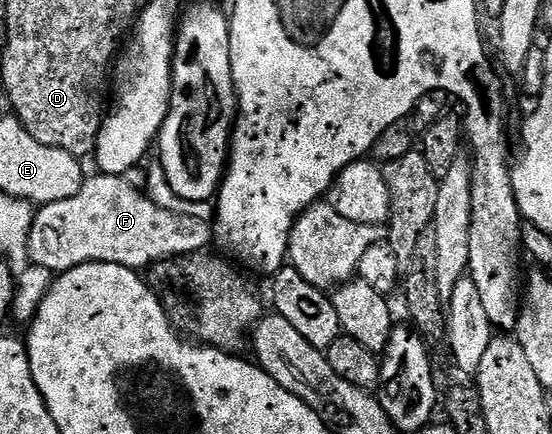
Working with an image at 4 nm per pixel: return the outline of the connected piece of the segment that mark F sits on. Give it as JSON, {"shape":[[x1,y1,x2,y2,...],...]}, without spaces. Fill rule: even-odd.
{"shape":[[94,175,86,177,75,196,42,206,34,213,29,238,32,265,60,272,88,262,102,262,141,272,167,258,200,254,208,242,214,241,206,219,159,208,148,193,131,188,122,175]]}

